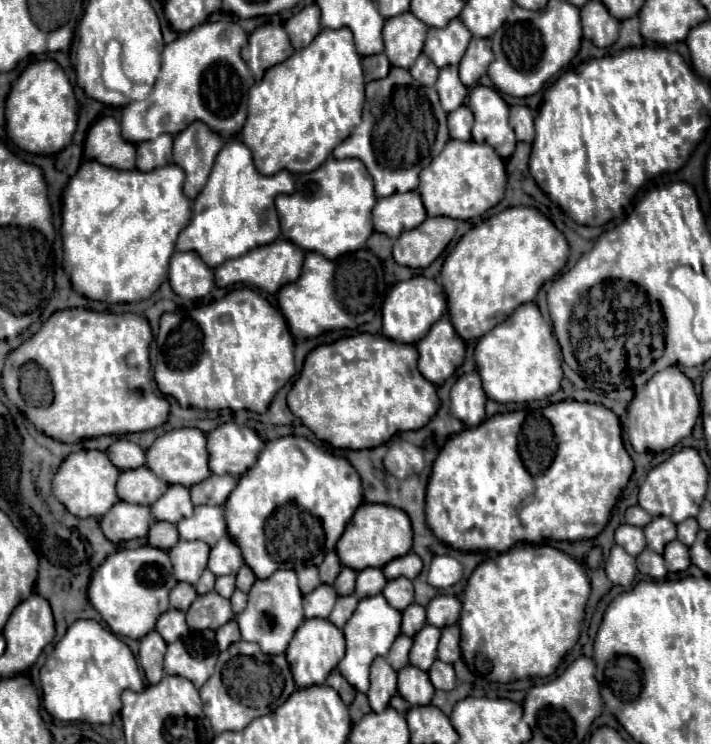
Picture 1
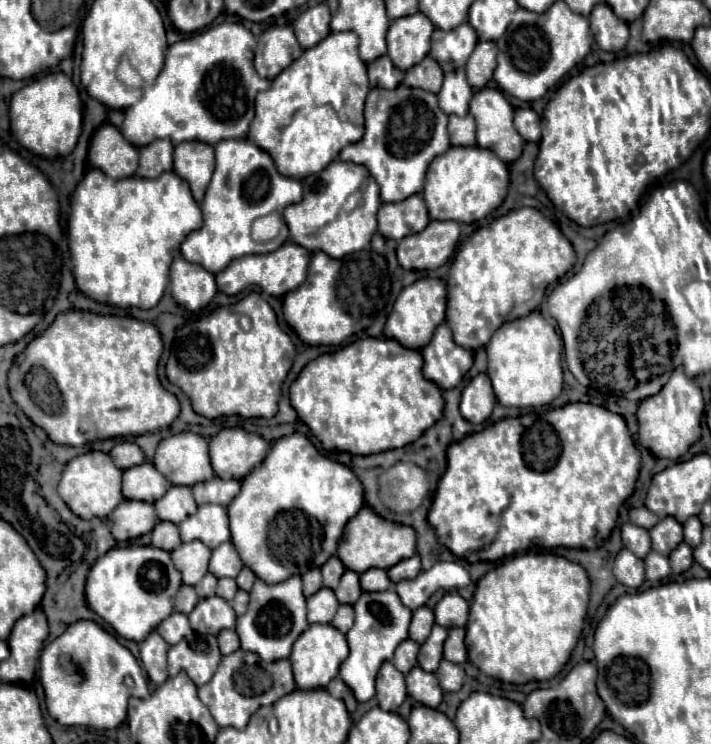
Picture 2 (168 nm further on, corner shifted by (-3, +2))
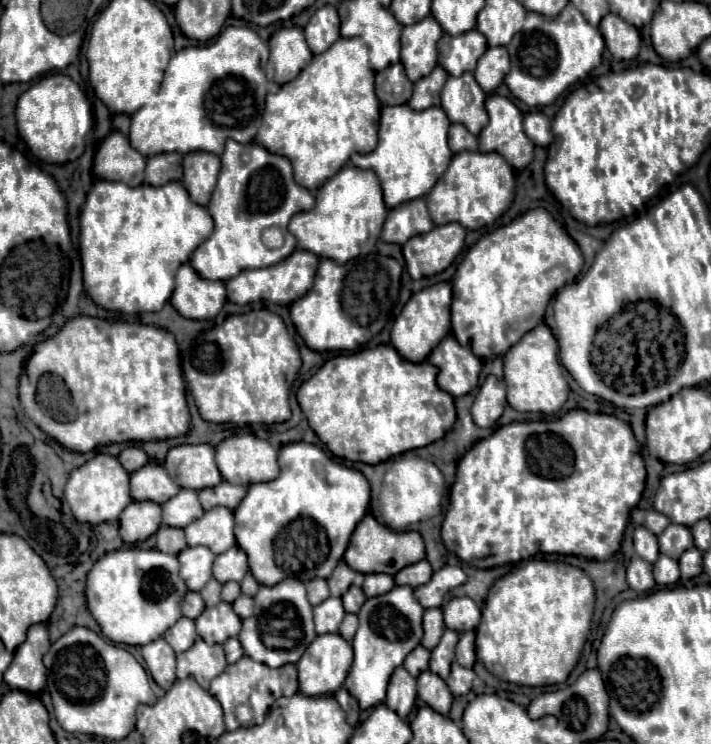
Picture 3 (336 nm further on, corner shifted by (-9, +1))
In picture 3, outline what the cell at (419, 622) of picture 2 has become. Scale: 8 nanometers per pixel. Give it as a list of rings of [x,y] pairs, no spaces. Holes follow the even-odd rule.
[[[441,608],[425,610],[425,616],[423,616],[423,630],[425,630],[425,634],[423,634],[421,646],[425,646],[427,650],[433,650],[433,646],[437,646],[437,642],[441,640],[441,634],[445,632]]]

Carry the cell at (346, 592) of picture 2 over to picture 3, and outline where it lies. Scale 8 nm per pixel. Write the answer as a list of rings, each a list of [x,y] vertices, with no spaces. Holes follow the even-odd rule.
[[[353,584],[353,586],[347,590],[347,594],[345,594],[341,600],[343,600],[345,612],[353,612],[353,614],[357,614],[357,610],[363,606],[363,602],[365,602],[367,598],[365,598],[363,590],[361,590],[357,584]]]

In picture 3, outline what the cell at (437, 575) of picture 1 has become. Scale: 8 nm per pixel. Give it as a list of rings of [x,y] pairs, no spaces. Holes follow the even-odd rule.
[[[445,566],[439,572],[435,572],[425,586],[415,588],[415,596],[423,608],[437,608],[441,606],[445,594],[451,588],[461,586],[465,580],[467,576],[459,566]]]

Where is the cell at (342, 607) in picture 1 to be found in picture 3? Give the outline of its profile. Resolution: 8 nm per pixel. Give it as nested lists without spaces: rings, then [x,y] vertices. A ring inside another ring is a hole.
[[[345,614],[345,618],[343,618],[343,622],[341,622],[341,628],[339,628],[339,634],[347,640],[347,642],[351,642],[353,640],[353,634],[357,632],[357,616],[355,614]]]

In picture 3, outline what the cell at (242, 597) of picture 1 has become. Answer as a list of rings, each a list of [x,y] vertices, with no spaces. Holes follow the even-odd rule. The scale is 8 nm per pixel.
[[[241,594],[241,596],[233,602],[233,608],[235,608],[235,612],[237,612],[239,618],[249,618],[249,614],[253,614],[253,598]]]

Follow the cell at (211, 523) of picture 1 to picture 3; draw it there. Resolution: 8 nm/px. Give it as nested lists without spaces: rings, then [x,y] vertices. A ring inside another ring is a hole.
[[[217,506],[185,528],[189,546],[209,546],[213,554],[223,554],[235,544],[233,512]]]

